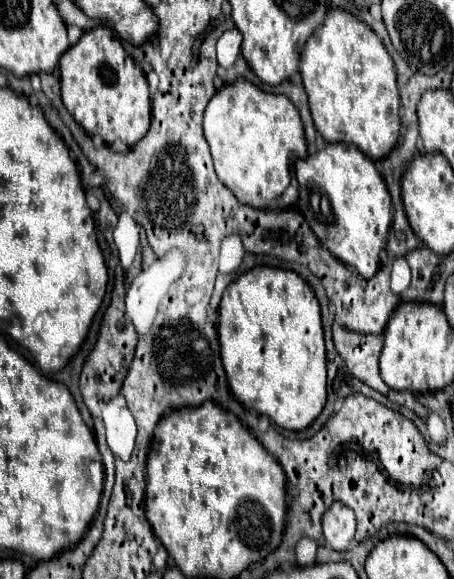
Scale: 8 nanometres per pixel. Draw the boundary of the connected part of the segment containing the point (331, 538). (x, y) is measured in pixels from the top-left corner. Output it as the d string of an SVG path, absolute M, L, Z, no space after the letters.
M333 502L323 516L325 544L333 550L347 550L355 536L355 514L341 502Z

